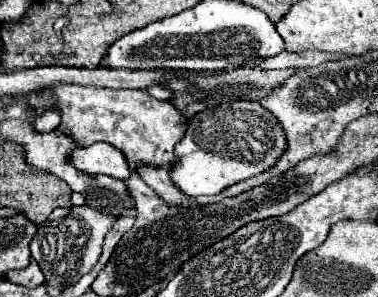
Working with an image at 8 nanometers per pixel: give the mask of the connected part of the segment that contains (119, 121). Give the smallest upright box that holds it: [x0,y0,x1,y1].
[47,84,187,170]

